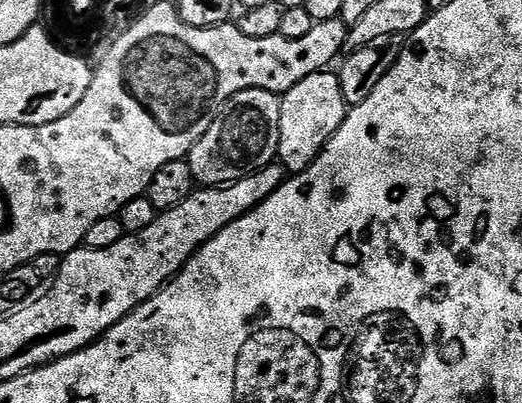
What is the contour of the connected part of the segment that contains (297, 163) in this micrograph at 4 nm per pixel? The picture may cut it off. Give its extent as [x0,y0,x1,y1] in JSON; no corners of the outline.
[276,70,347,175]

